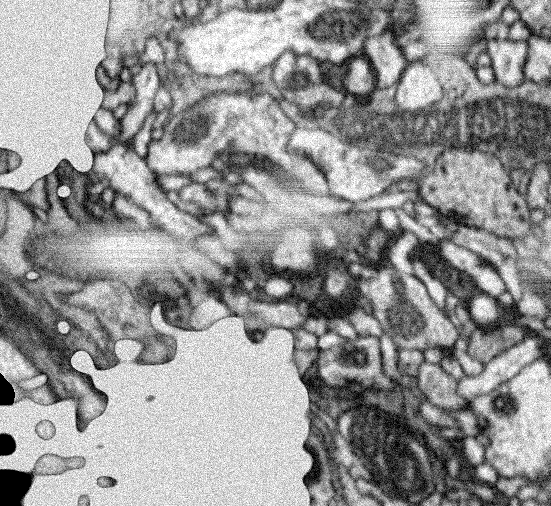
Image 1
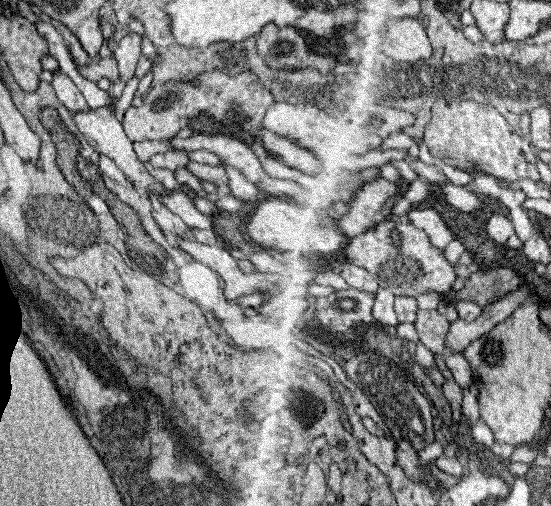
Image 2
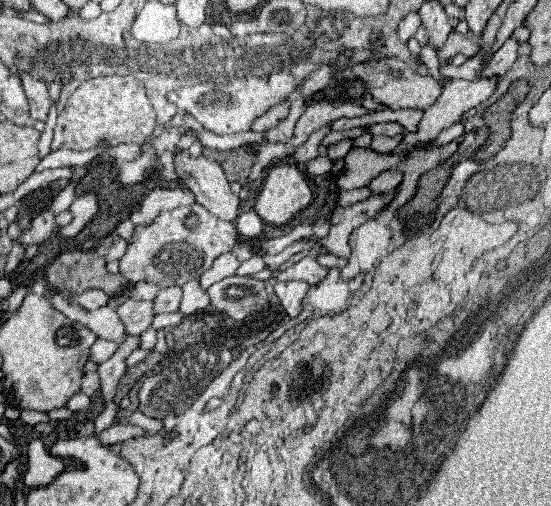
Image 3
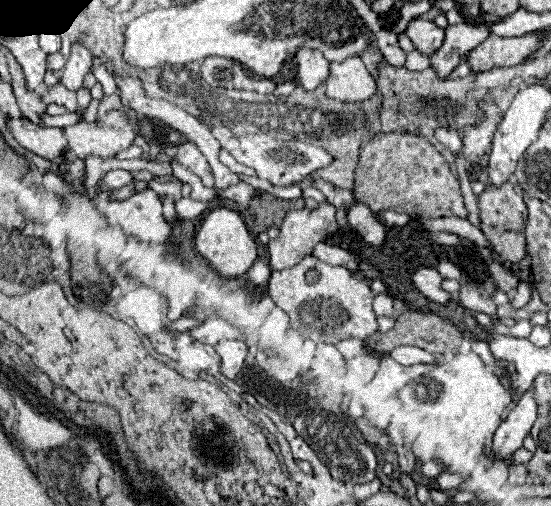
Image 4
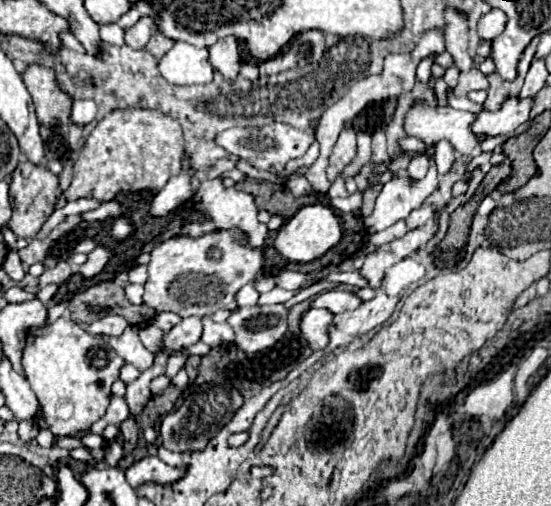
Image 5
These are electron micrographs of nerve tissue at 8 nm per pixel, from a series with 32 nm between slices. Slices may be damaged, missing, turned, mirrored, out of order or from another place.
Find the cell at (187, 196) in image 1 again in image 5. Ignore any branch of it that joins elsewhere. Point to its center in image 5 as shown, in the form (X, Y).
(418, 168)

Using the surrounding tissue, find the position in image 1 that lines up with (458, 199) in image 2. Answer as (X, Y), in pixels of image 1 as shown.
(450, 251)

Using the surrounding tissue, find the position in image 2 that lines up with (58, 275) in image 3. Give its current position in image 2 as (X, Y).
(507, 289)

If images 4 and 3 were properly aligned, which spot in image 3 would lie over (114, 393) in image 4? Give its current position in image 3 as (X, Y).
(400, 327)

